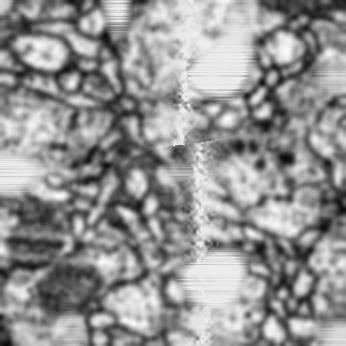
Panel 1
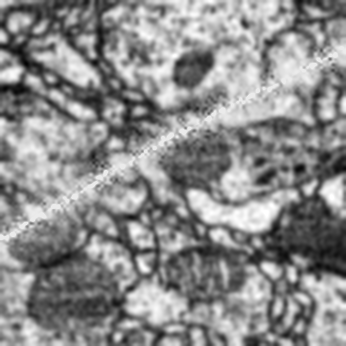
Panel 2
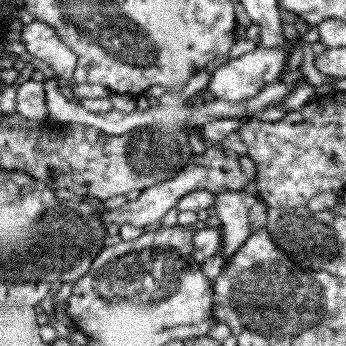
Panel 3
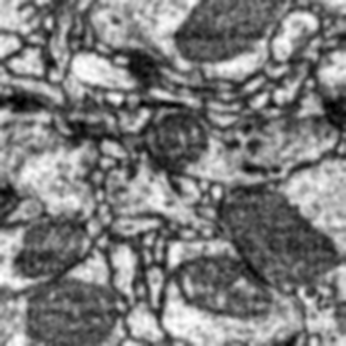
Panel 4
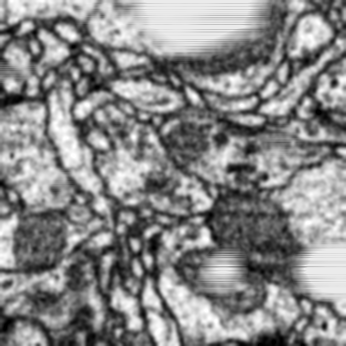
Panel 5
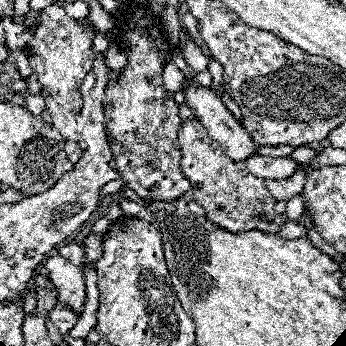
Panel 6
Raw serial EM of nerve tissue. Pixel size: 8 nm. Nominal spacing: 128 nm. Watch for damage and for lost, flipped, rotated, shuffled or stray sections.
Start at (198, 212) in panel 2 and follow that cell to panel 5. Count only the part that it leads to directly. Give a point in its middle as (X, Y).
(137, 171)

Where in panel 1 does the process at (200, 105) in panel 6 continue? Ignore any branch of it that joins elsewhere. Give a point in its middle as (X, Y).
(45, 53)

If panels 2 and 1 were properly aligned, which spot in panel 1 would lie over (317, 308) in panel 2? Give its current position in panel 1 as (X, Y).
(311, 313)

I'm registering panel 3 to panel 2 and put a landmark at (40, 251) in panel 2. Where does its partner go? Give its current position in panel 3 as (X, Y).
(311, 254)

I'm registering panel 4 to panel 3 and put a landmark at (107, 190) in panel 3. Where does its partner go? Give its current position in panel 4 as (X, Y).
(228, 181)

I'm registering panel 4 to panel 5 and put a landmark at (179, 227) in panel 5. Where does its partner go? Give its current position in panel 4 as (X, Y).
(188, 237)

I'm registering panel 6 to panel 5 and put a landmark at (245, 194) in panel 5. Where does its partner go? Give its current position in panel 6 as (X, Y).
(206, 231)

